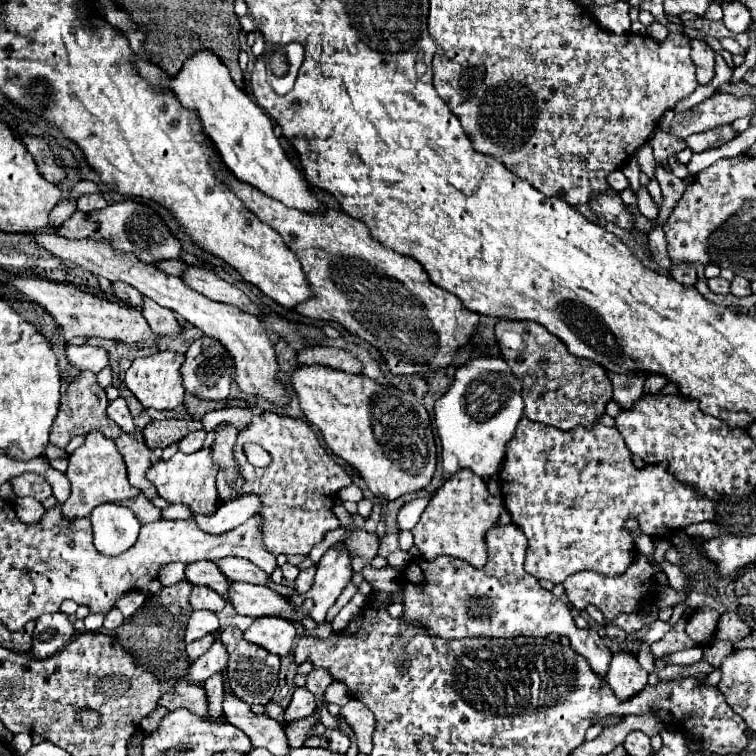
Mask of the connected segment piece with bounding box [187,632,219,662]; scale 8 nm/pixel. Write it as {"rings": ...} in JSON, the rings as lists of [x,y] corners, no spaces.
{"rings":[[[209,632],[209,634],[205,634],[203,638],[189,642],[189,644],[187,644],[187,654],[189,654],[189,662],[193,662],[193,660],[197,660],[197,656],[205,654],[205,652],[207,652],[207,650],[211,648],[211,644],[213,644],[213,642],[217,640],[217,636],[219,636],[219,632]]]}

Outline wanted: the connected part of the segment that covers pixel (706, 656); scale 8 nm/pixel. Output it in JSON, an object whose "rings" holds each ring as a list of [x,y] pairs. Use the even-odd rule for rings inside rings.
{"rings":[[[725,642],[725,644],[711,644],[707,648],[703,648],[703,660],[709,662],[711,666],[719,668],[721,662],[733,652],[733,644]]]}

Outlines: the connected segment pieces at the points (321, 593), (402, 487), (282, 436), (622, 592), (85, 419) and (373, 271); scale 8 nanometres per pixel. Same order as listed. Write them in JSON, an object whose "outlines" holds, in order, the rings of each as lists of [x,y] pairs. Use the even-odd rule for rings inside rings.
{"outlines":[[[[343,544],[343,548],[331,546],[317,564],[317,574],[315,574],[313,588],[305,594],[293,596],[291,600],[295,600],[297,604],[303,604],[305,598],[313,600],[315,606],[311,610],[311,618],[321,624],[325,620],[327,610],[335,604],[335,600],[339,598],[343,588],[351,582],[351,576],[353,576],[351,560],[353,558],[347,552],[345,544]]],[[[321,364],[295,366],[289,374],[301,410],[315,424],[331,452],[359,470],[367,488],[385,500],[423,490],[437,462],[435,436],[423,404],[395,386],[381,386],[363,374],[331,370]]],[[[263,412],[253,418],[247,430],[239,432],[235,458],[247,480],[243,492],[257,492],[263,500],[263,536],[271,552],[309,554],[315,544],[323,542],[327,532],[339,528],[339,520],[333,516],[331,506],[337,502],[337,492],[351,484],[351,478],[319,444],[317,434],[307,422],[285,414]],[[247,442],[259,444],[271,454],[271,464],[267,468],[255,468],[249,464],[243,452]]],[[[639,554],[639,560],[635,560],[635,564],[631,564],[631,570],[619,578],[605,578],[599,574],[573,574],[563,582],[563,586],[565,586],[565,594],[567,594],[571,606],[583,610],[587,604],[593,604],[603,612],[603,616],[607,620],[611,620],[613,616],[621,614],[621,612],[633,612],[639,600],[641,602],[655,600],[653,580],[651,580],[653,570],[655,568],[651,566],[651,562],[647,562],[647,558]]],[[[83,372],[77,380],[73,380],[69,386],[67,386],[67,396],[61,400],[61,410],[59,410],[59,416],[51,428],[51,438],[49,442],[57,448],[65,448],[69,444],[69,440],[73,436],[79,436],[79,434],[87,434],[91,430],[99,430],[101,434],[109,436],[109,438],[117,438],[123,434],[123,430],[109,420],[107,416],[107,396],[105,396],[105,390],[101,390],[97,386],[97,380],[91,372]]],[[[215,154],[215,160],[211,160],[211,166],[215,168],[215,176],[227,184],[227,188],[267,226],[277,230],[287,244],[287,248],[297,256],[297,260],[303,266],[303,272],[307,276],[307,282],[311,284],[311,298],[297,304],[297,312],[313,318],[313,320],[327,320],[327,322],[339,322],[371,346],[379,348],[379,352],[385,356],[389,370],[393,374],[415,374],[415,366],[423,364],[431,370],[445,368],[451,364],[451,358],[459,346],[465,346],[469,338],[475,332],[475,326],[479,322],[479,314],[467,310],[461,300],[435,286],[423,266],[417,260],[411,260],[409,256],[397,254],[393,250],[383,248],[377,240],[369,236],[367,226],[361,220],[355,220],[347,216],[343,210],[335,210],[329,206],[323,206],[319,212],[299,212],[295,208],[283,206],[283,202],[273,200],[265,196],[261,190],[255,190],[255,186],[245,184],[237,180],[223,164],[219,154]]]]}

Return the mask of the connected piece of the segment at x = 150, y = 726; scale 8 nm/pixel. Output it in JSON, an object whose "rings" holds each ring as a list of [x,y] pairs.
{"rings":[[[159,706],[151,716],[147,716],[147,720],[143,720],[143,724],[141,724],[141,728],[143,730],[147,730],[147,732],[151,732],[151,730],[157,730],[157,726],[159,726],[159,722],[167,716],[167,708],[165,706]]]}

